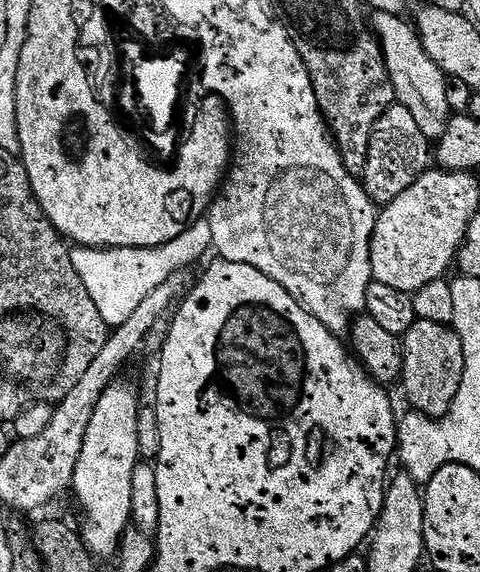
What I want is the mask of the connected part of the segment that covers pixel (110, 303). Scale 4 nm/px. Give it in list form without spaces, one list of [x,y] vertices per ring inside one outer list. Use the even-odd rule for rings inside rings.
[[[207,218],[195,220],[187,230],[178,234],[170,242],[153,248],[72,248],[74,270],[78,270],[78,278],[82,278],[82,286],[86,286],[90,298],[94,298],[94,306],[98,306],[98,314],[108,323],[109,329],[118,327],[138,305],[146,294],[153,292],[157,286],[162,286],[166,278],[175,272],[187,269],[187,264],[203,258],[212,248],[210,222]]]

